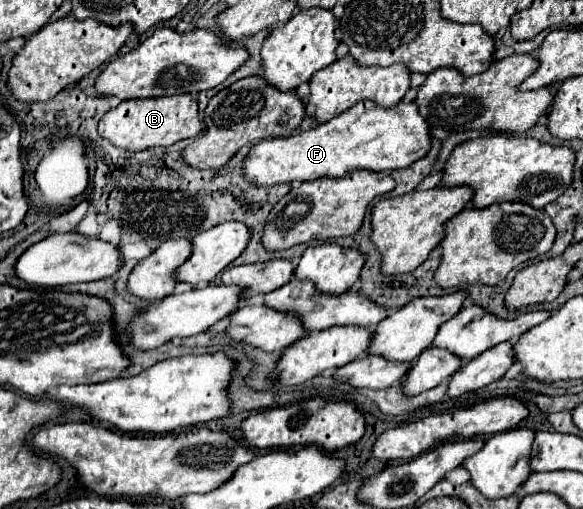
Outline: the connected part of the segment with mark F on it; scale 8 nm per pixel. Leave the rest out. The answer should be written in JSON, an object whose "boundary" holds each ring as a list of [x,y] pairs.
{"boundary":[[[359,101],[355,107],[309,131],[255,143],[241,167],[243,177],[255,187],[305,183],[325,177],[337,179],[357,169],[387,173],[423,157],[429,151],[429,139],[429,125],[419,115],[415,103],[399,103],[393,109],[383,109],[371,101]]]}

